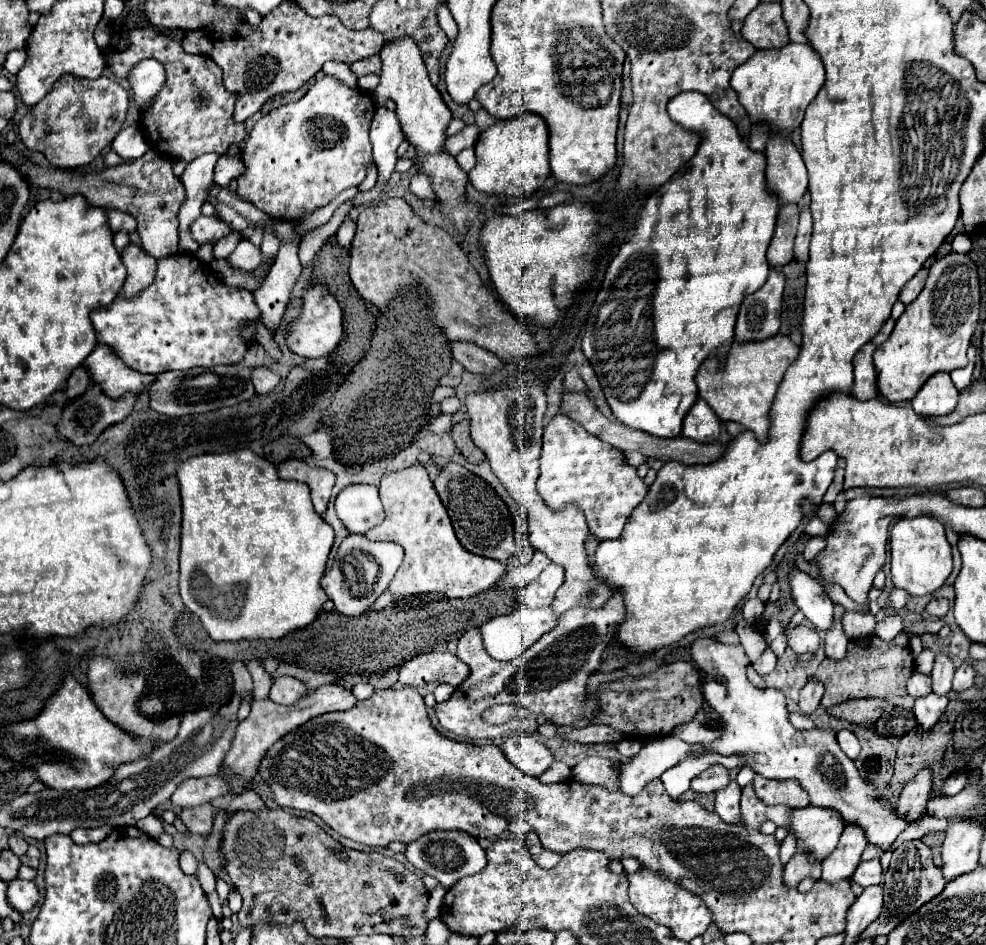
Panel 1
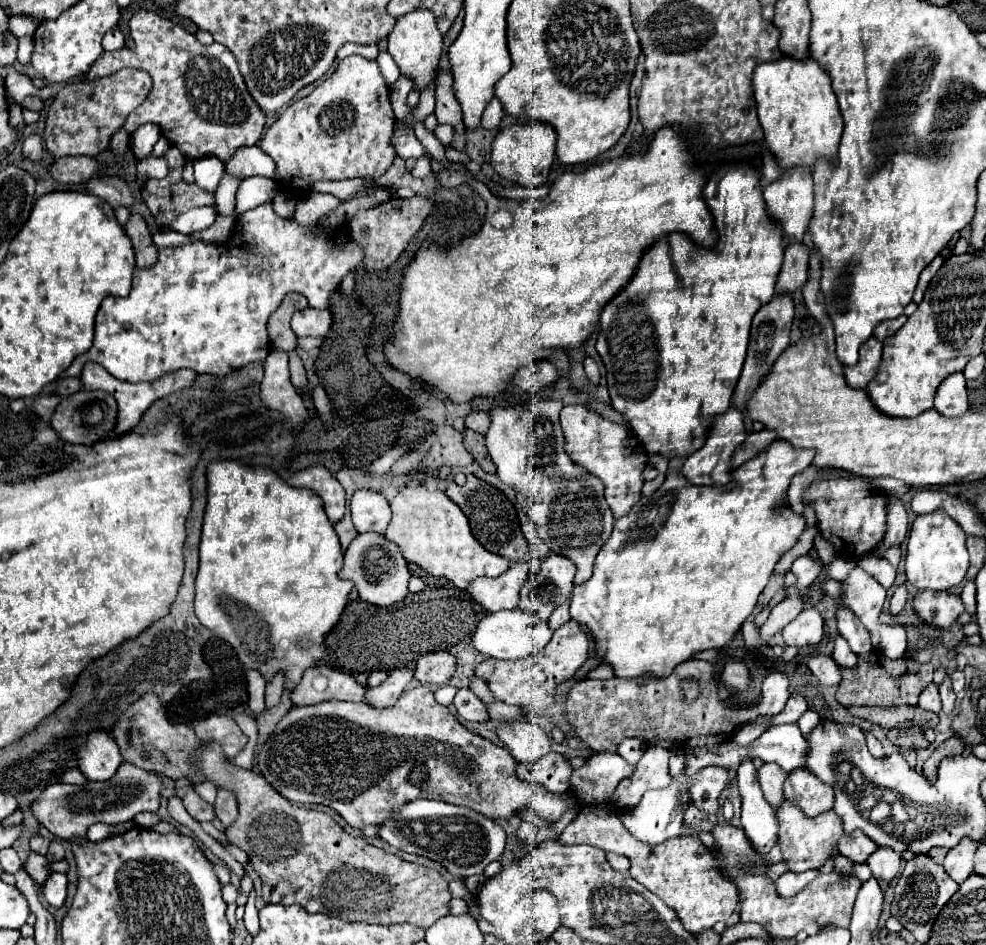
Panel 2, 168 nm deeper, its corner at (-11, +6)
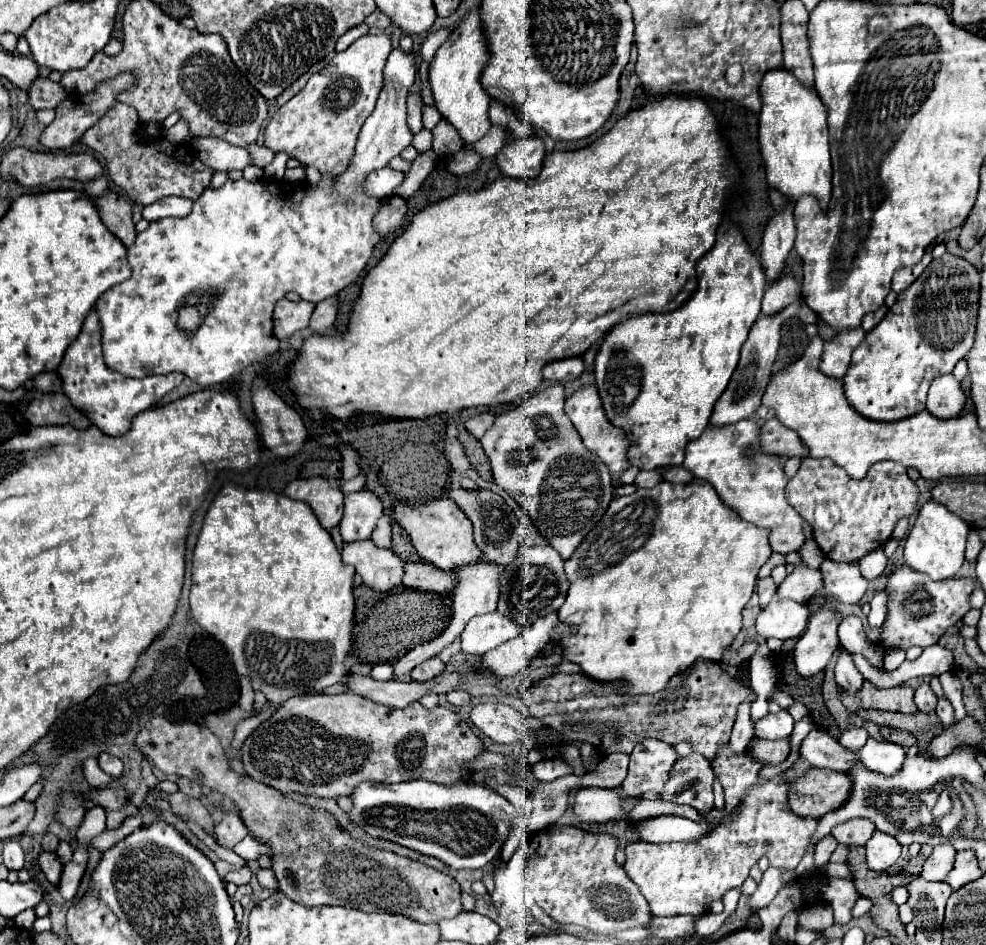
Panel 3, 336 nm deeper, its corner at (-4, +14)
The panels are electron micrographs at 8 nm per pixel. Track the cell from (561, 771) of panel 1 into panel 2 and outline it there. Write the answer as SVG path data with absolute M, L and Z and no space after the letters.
M547 752L539 760L533 762L519 762L517 764L517 774L525 782L539 784L545 790L563 794L567 792L569 784L567 778L571 774L571 764L557 752Z

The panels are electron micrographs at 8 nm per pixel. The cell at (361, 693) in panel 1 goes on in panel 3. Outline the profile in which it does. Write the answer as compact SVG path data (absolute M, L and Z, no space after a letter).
M374 664L370 676L374 680L390 680L392 678L392 664Z

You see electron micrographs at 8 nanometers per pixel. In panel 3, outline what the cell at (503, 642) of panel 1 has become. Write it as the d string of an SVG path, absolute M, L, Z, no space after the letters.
M488 612L472 618L462 632L462 650L474 656L484 656L496 646L516 638L524 628L498 612Z

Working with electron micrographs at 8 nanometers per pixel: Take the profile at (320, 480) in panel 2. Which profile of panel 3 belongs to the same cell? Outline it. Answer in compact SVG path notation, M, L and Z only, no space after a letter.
M312 476L306 480L292 480L284 488L284 494L310 504L310 508L326 530L330 530L342 520L344 494L340 488L334 488L326 478Z

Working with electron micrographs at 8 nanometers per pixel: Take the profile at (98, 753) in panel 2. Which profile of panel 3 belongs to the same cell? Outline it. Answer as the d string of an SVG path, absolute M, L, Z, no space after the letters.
M100 756L98 766L110 776L120 776L122 774L122 762L116 756Z

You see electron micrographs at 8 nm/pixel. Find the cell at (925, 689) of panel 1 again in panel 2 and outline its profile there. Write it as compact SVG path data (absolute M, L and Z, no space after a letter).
M935 684L927 686L927 688L923 690L923 694L919 696L919 704L917 704L917 706L919 706L919 708L923 708L923 710L931 710L931 712L939 714L939 712L941 712L941 698L939 698L939 688L937 688Z

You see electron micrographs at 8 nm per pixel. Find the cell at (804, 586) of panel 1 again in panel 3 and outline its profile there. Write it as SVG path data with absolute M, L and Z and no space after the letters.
M846 616L840 622L838 638L840 638L840 646L850 654L864 656L875 667L883 666L883 653L877 645L866 638L862 620L858 616Z

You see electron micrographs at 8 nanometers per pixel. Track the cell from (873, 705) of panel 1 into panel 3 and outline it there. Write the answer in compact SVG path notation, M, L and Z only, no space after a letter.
M858 710L856 714L864 720L876 722L878 726L890 726L912 732L920 742L920 750L926 750L926 744L944 728L936 712L928 714L918 710L914 714L902 714L902 712L884 712L884 710Z

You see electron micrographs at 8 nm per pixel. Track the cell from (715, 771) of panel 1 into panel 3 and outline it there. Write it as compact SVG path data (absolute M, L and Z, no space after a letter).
M692 752L686 758L674 762L670 770L670 780L664 786L660 798L672 800L676 804L688 804L696 810L706 812L714 808L714 794L712 794L714 772L710 762L702 756Z

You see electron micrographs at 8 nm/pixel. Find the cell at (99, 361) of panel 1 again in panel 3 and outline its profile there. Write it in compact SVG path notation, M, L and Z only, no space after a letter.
M92 308L92 312L88 314L84 326L82 326L82 332L80 336L76 338L76 342L72 342L72 346L66 350L64 354L64 360L60 362L58 366L58 374L62 378L62 384L64 384L64 392L68 394L68 398L72 398L74 406L80 406L80 410L88 410L92 422L96 428L100 428L104 434L110 434L110 436L118 436L118 434L124 434L130 426L130 420L140 414L142 410L150 408L154 402L158 402L166 392L170 392L172 388L176 388L182 380L184 380L184 374L182 372L170 372L170 374L164 374L164 376L148 376L148 378L142 378L142 380L130 380L130 378L124 378L122 374L116 374L112 370L108 370L104 366L104 358L102 358L102 346L100 346L100 326L96 322L96 312Z

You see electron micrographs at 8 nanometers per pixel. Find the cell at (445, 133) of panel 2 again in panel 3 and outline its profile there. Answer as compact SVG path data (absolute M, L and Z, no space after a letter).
M424 106L424 116L422 116L422 122L424 122L424 128L426 130L432 130L438 122L440 122L440 112L436 108L430 108L430 106Z

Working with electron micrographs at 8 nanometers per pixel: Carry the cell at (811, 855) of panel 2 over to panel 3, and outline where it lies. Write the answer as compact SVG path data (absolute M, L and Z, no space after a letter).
M728 746L720 750L716 762L712 762L714 774L724 788L726 810L732 810L742 802L740 814L716 826L710 834L692 842L630 842L626 844L626 872L638 884L640 892L648 900L654 916L702 916L708 912L714 900L720 900L726 890L740 888L748 876L748 870L760 856L768 856L770 866L796 868L812 844L812 836L818 828L818 820L806 820L796 816L788 806L788 784L782 778L758 780L760 764L744 754L732 754Z

